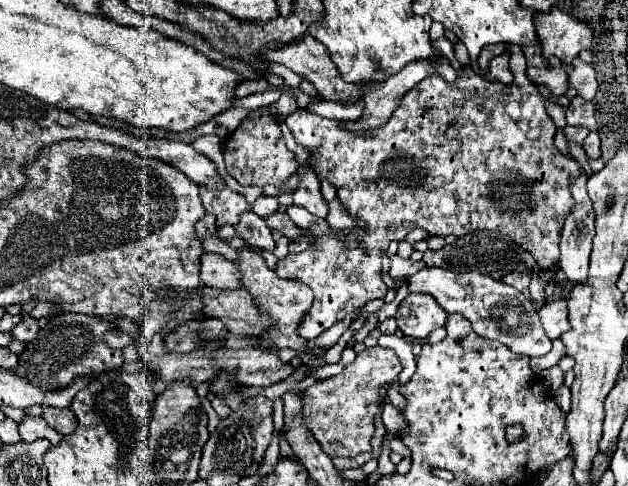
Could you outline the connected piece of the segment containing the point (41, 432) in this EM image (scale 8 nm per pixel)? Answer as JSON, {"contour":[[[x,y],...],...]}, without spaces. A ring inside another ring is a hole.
{"contour":[[[24,416],[20,420],[18,434],[24,442],[32,442],[32,440],[38,440],[38,438],[48,438],[52,442],[52,446],[56,446],[62,440],[62,434],[48,428],[44,418],[34,418],[34,416]]]}

